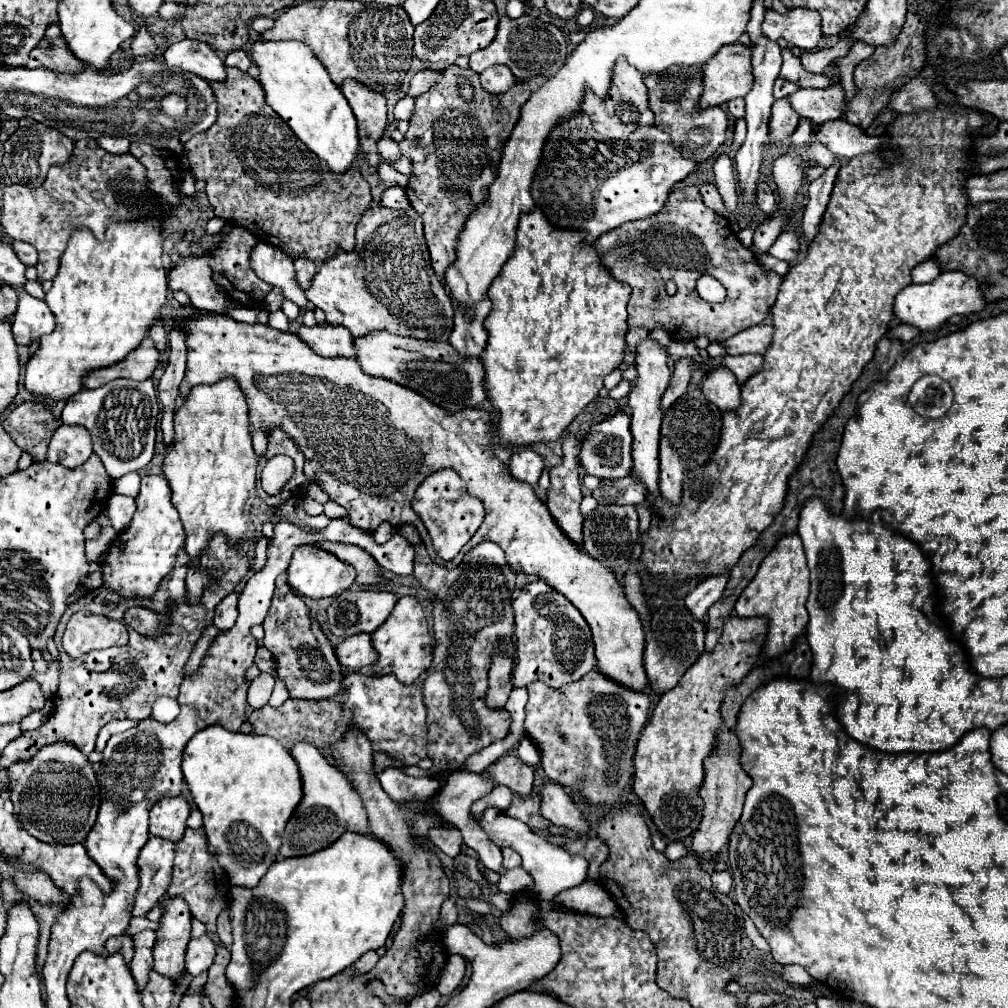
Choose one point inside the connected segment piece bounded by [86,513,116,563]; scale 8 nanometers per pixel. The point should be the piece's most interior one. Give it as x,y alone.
95,549

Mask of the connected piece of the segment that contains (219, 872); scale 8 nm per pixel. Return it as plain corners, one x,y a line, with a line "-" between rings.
186,829
184,837
174,843
174,851
176,851
174,875
168,887
168,897
170,899
182,897
188,903
192,917
200,919
208,929
212,929
208,931
208,937
218,941
214,929
218,913
228,905
228,891
230,891
228,875
224,875
224,869
216,863
216,855
208,851
208,841
204,841
204,829

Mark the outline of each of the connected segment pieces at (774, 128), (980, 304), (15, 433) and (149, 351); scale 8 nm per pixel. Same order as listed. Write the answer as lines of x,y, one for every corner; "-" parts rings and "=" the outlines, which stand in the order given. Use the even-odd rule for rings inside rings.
778,99
772,105
772,117
770,117
770,125
768,125
768,143
784,143
786,139
790,139
792,131
796,131
798,127
798,115
794,113
794,109
790,107
788,99
=
946,271
940,273
934,281
930,283
920,283
920,285
908,285
896,295
894,301
894,315
912,327
918,327
922,333
936,333
940,331
950,317
954,315
970,315
980,309
984,309
984,299
980,289
976,287
976,279
968,277
960,271
=
22,403
10,415
4,419
4,429
16,443
30,443
28,451
36,455
34,459
42,459
44,445
50,443
50,435
62,425
60,419
56,419
42,403
-
38,443
38,445
32,445
-
36,451
36,453
34,453
=
146,337
144,343
140,343
140,347
128,355
128,359
122,359
120,363
116,363
112,367
92,371
92,375
88,375
84,379
84,387
96,389
112,379
118,379
118,377
142,381
142,379
152,377
158,363
160,363
160,351
152,343
152,339

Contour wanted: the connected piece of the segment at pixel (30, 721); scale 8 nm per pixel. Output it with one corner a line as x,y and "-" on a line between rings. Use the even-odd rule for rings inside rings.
35,711
31,714
27,715
20,722
20,727
22,732
32,731
34,729
38,729
38,727
42,726
48,720
48,716
42,711

